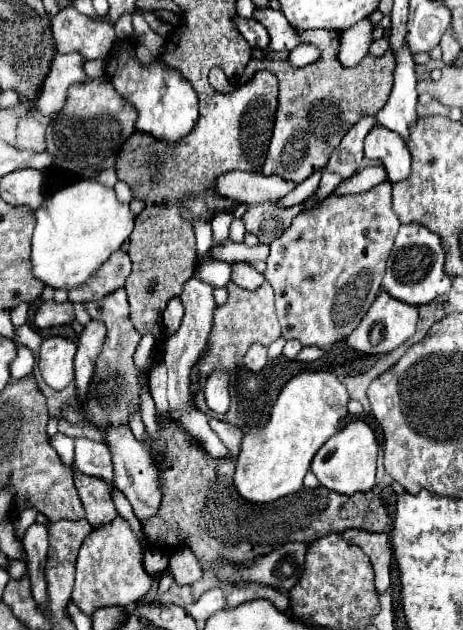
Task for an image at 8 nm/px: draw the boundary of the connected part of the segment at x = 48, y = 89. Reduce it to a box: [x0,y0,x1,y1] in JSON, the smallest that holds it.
[33,53,85,115]

